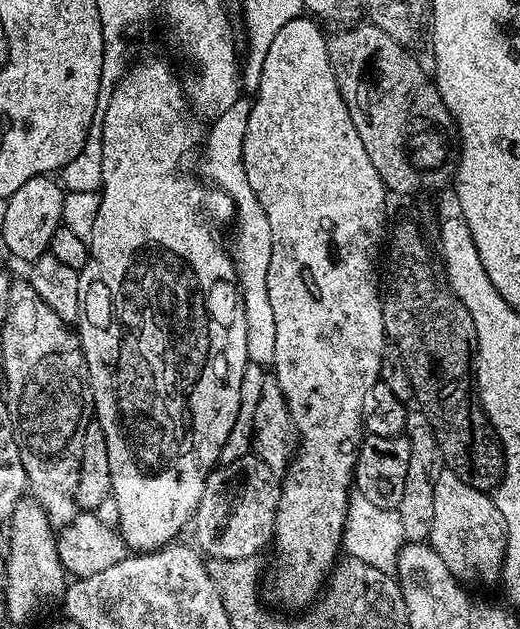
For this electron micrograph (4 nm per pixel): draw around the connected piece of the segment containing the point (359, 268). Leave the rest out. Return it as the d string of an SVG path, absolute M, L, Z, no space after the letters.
M300 17L289 21L289 25L281 25L277 29L277 37L269 44L269 53L265 53L265 61L257 68L259 75L259 92L255 95L255 104L247 115L247 124L243 127L243 164L245 177L249 177L249 186L257 193L257 201L261 201L261 209L265 209L265 217L269 217L269 233L273 233L273 249L269 257L269 305L273 305L273 322L277 324L277 353L273 364L273 378L281 385L281 393L287 402L287 414L293 424L297 436L297 450L287 464L287 470L281 479L277 519L275 521L275 568L271 571L271 580L266 580L265 587L271 590L270 602L276 608L286 609L295 613L306 609L319 598L329 576L341 555L343 545L343 527L347 523L349 508L347 508L347 490L350 492L355 478L355 462L359 456L359 444L365 438L363 426L363 406L367 400L367 392L380 382L379 368L383 365L383 349L385 336L383 333L383 299L381 287L375 277L375 257L378 247L385 243L385 228L387 223L387 186L381 181L377 169L373 169L373 161L369 161L369 153L365 153L365 145L361 145L361 136L353 125L353 117L349 117L349 109L345 109L345 101L337 89L335 74L329 61L327 48L328 36L323 35L324 28L314 18Z

